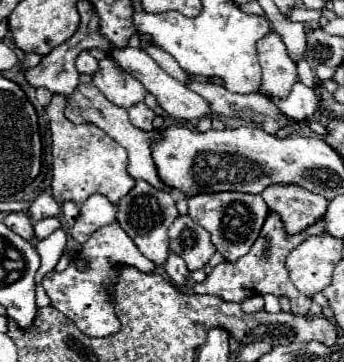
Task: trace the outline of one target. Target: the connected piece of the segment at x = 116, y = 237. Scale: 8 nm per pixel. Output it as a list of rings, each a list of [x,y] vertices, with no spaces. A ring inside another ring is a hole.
[[[110,223],[94,231],[90,239],[82,245],[82,249],[76,253],[76,259],[72,259],[64,271],[60,273],[50,271],[44,277],[42,287],[50,297],[50,305],[56,307],[60,313],[64,313],[88,337],[108,337],[118,333],[120,321],[114,313],[114,295],[112,295],[112,289],[118,281],[118,267],[132,265],[142,273],[150,273],[156,269],[156,265],[138,251],[134,241],[122,231],[118,223]],[[76,259],[84,261],[84,269],[76,265]]]

